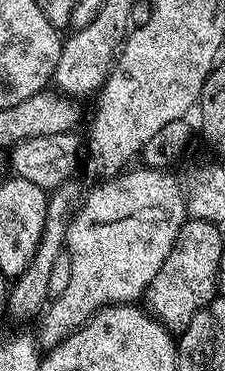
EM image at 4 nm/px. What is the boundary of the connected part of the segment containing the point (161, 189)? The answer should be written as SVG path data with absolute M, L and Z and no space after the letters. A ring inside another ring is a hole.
M141 169L142 171L130 171L127 173L127 175L124 175L125 173L118 173L115 174L113 177L115 179L110 179L107 181L107 183L102 183L99 185L99 187L94 187L91 189L90 192L86 195L86 200L83 201L82 204L78 207L78 212L71 214L69 216L67 225L66 225L66 246L64 248L65 254L70 256L70 264L72 265L72 278L68 280L68 286L64 288L64 293L60 293L60 297L56 297L52 300L52 302L43 310L40 318L37 320L36 326L38 326L38 335L36 334L36 343L39 348L42 349L51 349L53 347L57 347L58 344L63 343L70 334L74 331L79 331L80 328L84 326L84 324L87 323L87 321L94 315L96 312L102 310L103 307L112 307L115 305L130 305L133 304L135 301L141 300L143 296L146 294L146 290L148 289L148 285L152 281L152 277L156 277L156 273L160 273L160 265L164 265L164 261L168 257L168 253L172 253L172 249L174 248L174 242L176 241L176 237L180 233L180 229L182 228L182 224L186 222L188 216L186 214L186 201L183 195L183 192L180 190L179 184L178 187L174 183L170 183L170 179L165 174L167 173L165 170L162 169Z

